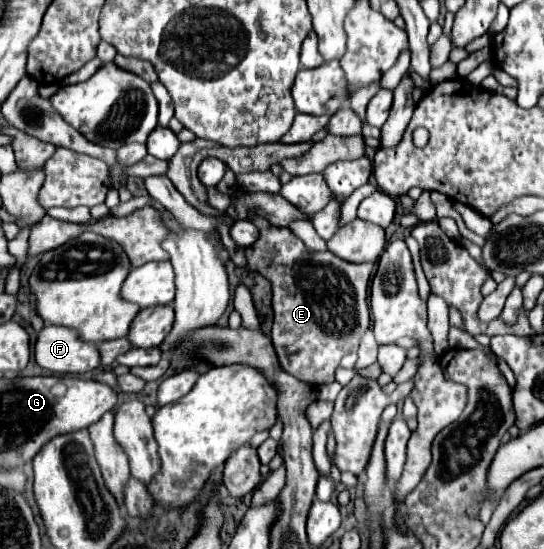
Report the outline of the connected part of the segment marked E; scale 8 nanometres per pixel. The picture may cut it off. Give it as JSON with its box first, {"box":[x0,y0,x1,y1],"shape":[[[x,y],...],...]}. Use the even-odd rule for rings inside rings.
{"box":[249,217,373,387],"shape":[[[253,217],[253,223],[261,229],[261,235],[249,253],[249,269],[263,273],[273,283],[273,347],[285,373],[301,379],[311,387],[319,387],[335,381],[335,369],[347,351],[357,351],[361,335],[369,327],[367,289],[373,275],[373,263],[353,265],[333,253],[311,253],[301,239],[297,239],[287,227],[271,227],[265,219]]]}

